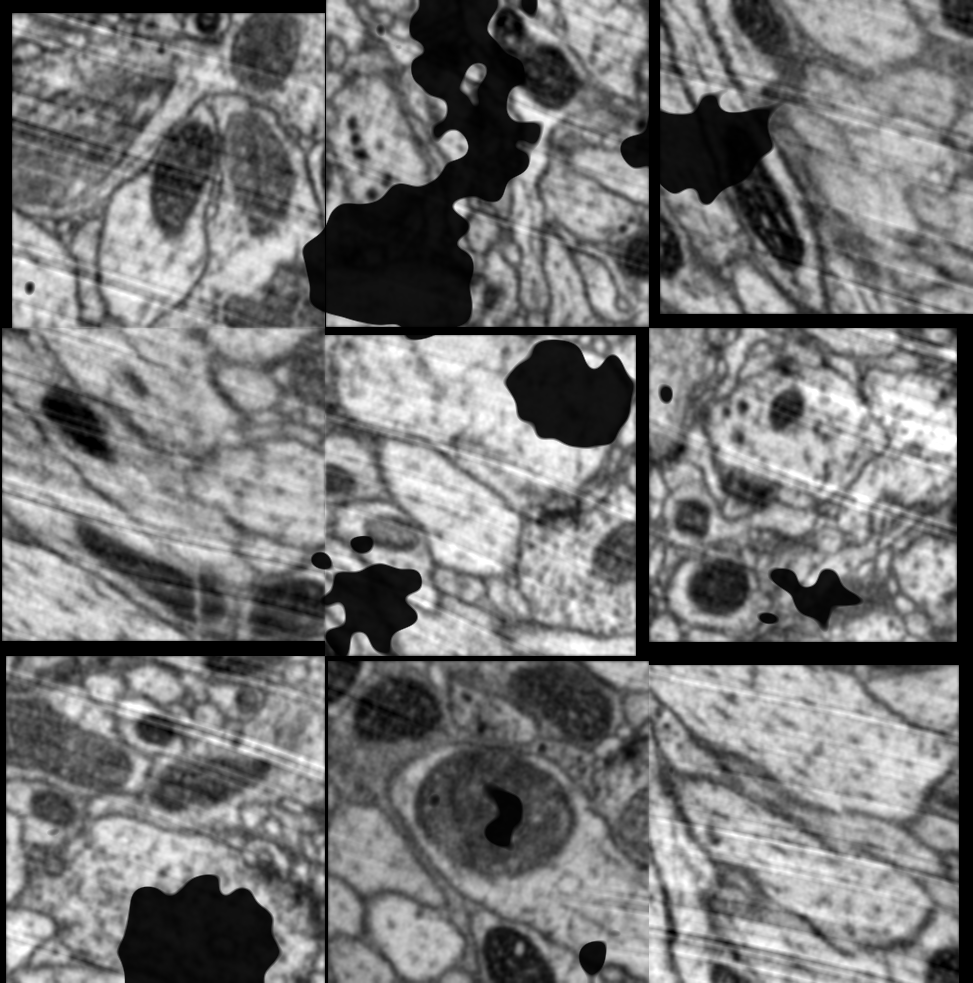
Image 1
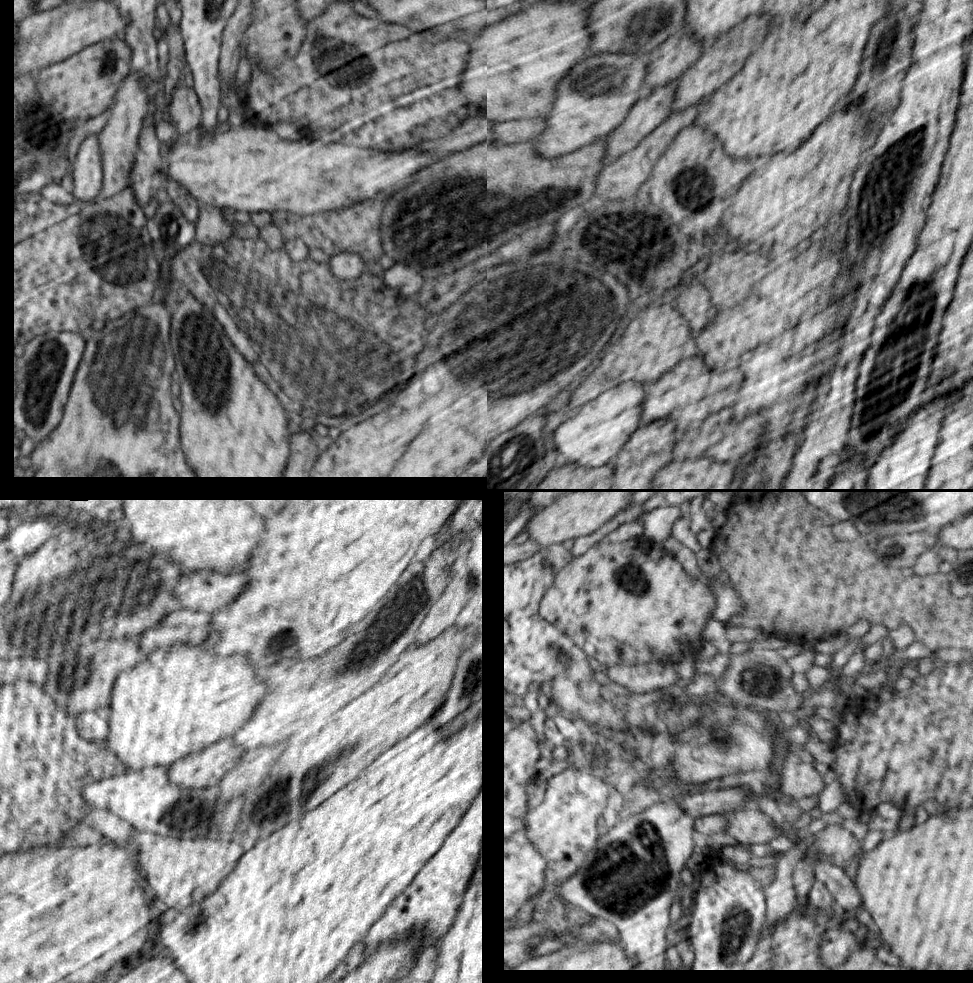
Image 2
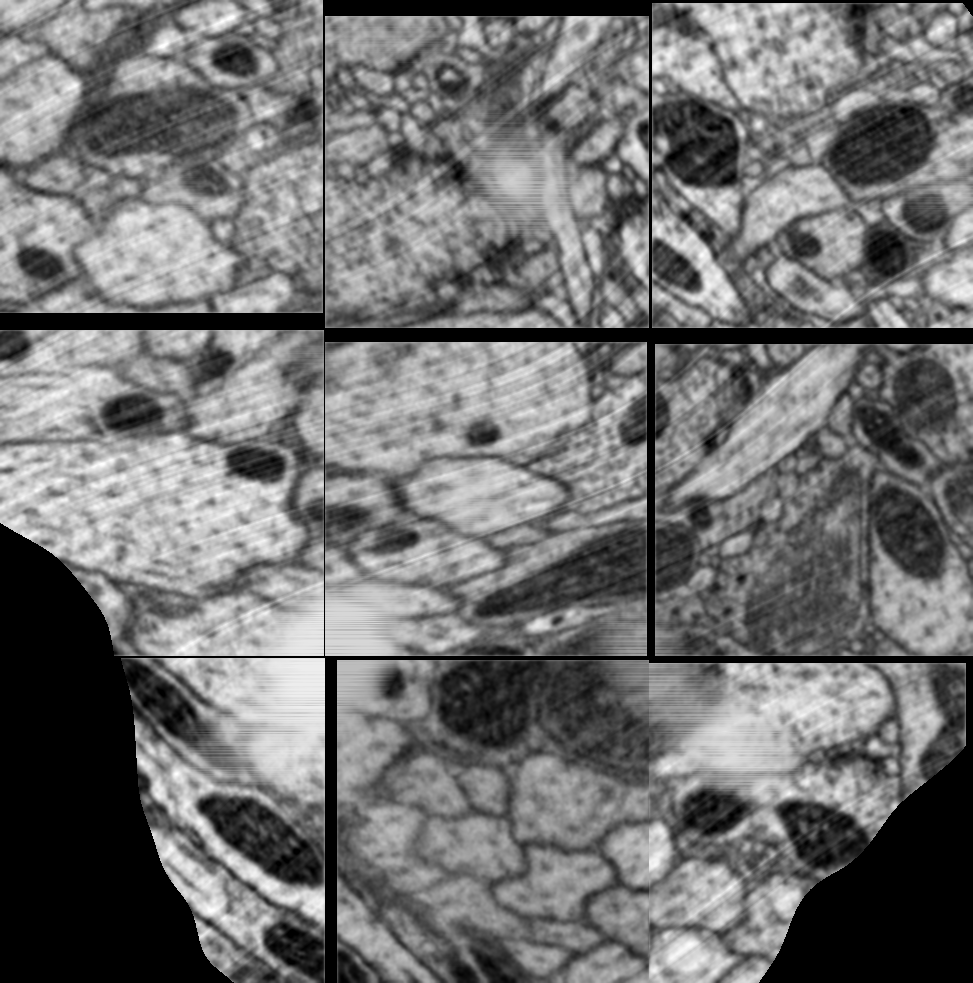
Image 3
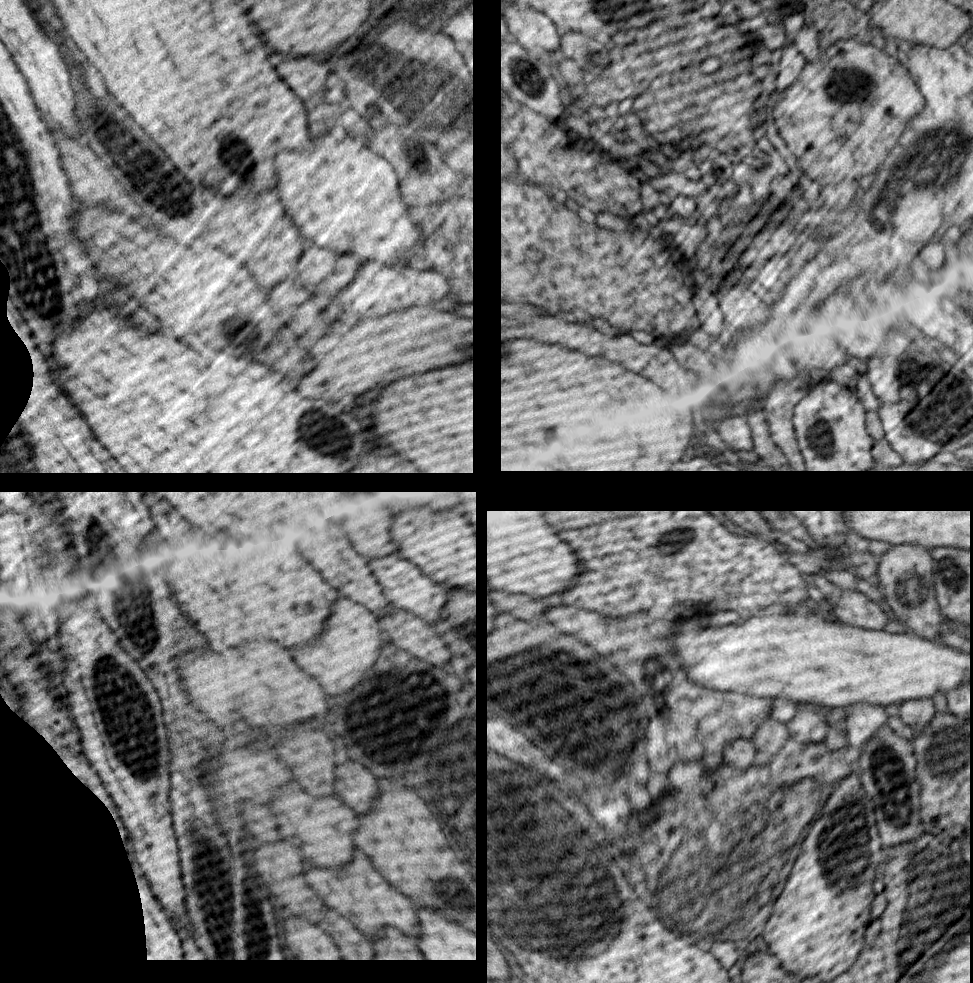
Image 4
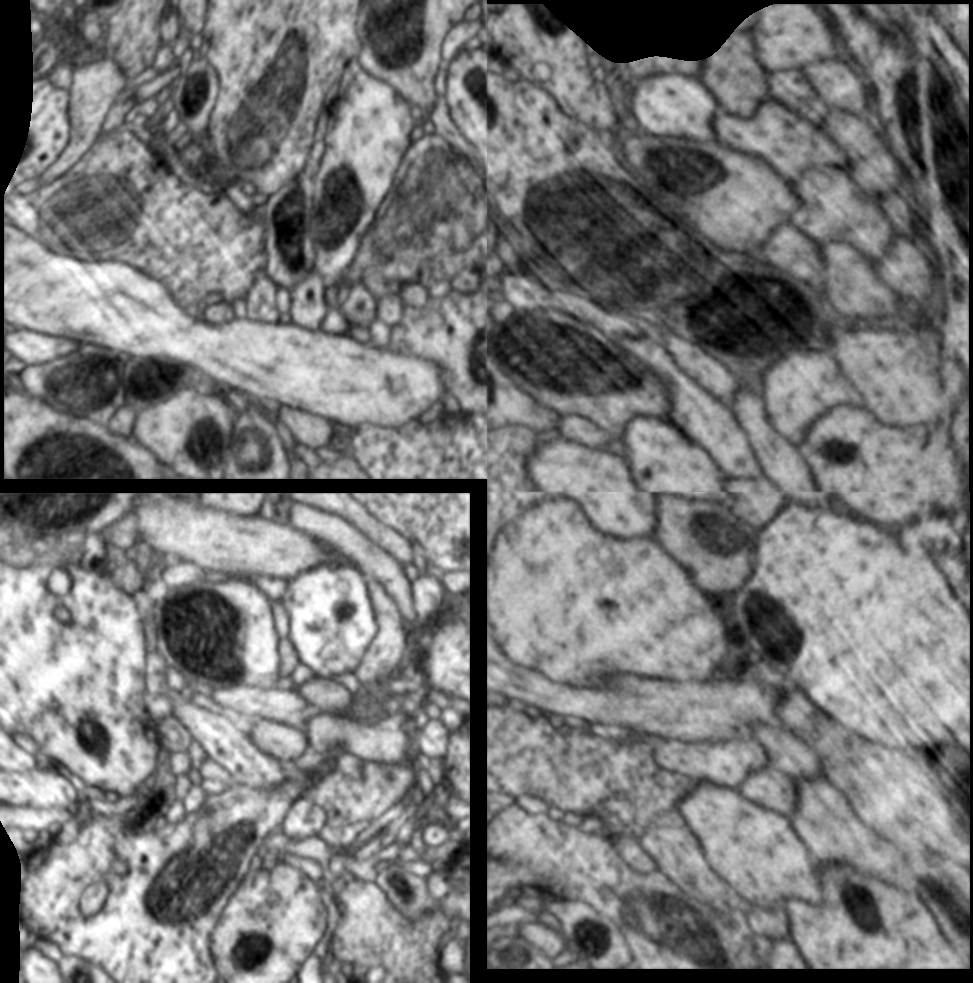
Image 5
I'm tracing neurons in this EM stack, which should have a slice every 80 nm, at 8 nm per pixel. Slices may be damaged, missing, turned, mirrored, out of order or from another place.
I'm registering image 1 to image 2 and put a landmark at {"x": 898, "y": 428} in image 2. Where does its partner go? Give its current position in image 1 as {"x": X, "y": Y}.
{"x": 757, "y": 251}

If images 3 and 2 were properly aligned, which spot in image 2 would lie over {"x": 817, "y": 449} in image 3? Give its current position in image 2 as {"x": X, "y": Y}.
{"x": 222, "y": 226}

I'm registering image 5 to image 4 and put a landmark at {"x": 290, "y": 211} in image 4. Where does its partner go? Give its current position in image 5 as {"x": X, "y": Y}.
{"x": 822, "y": 861}

